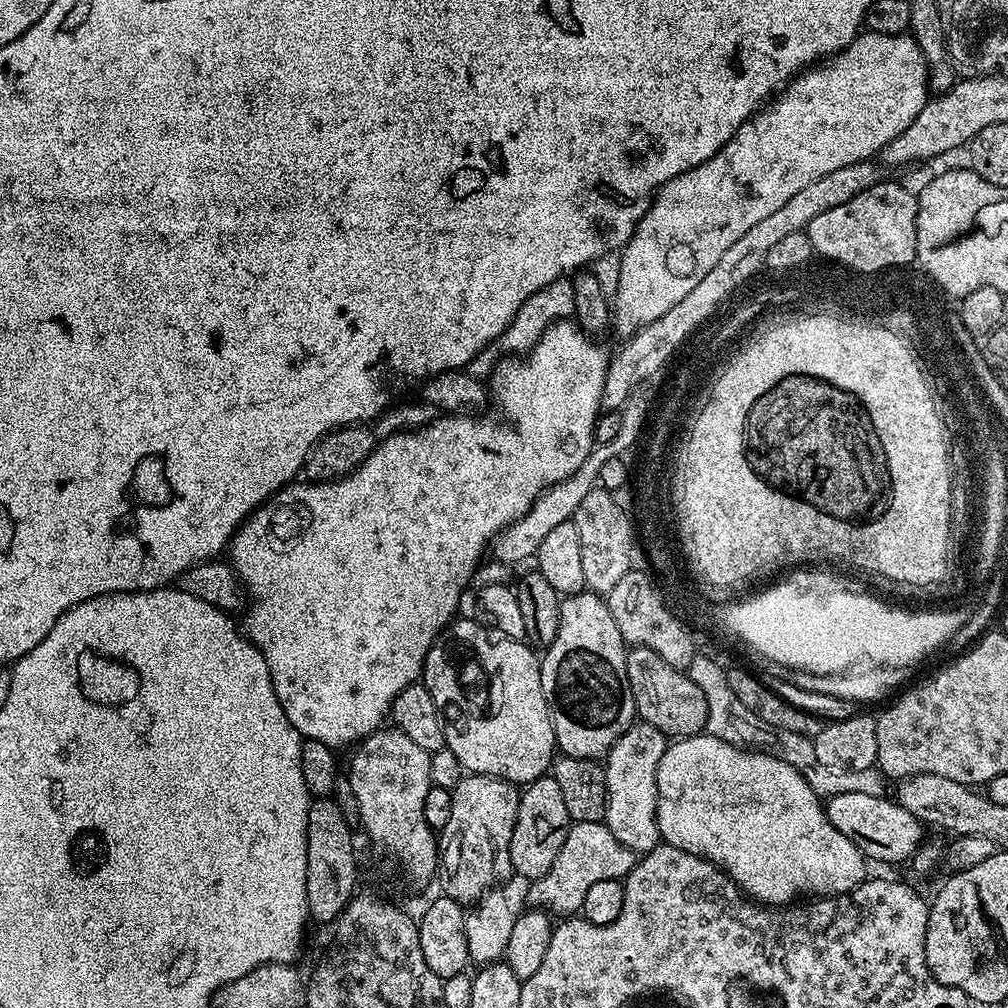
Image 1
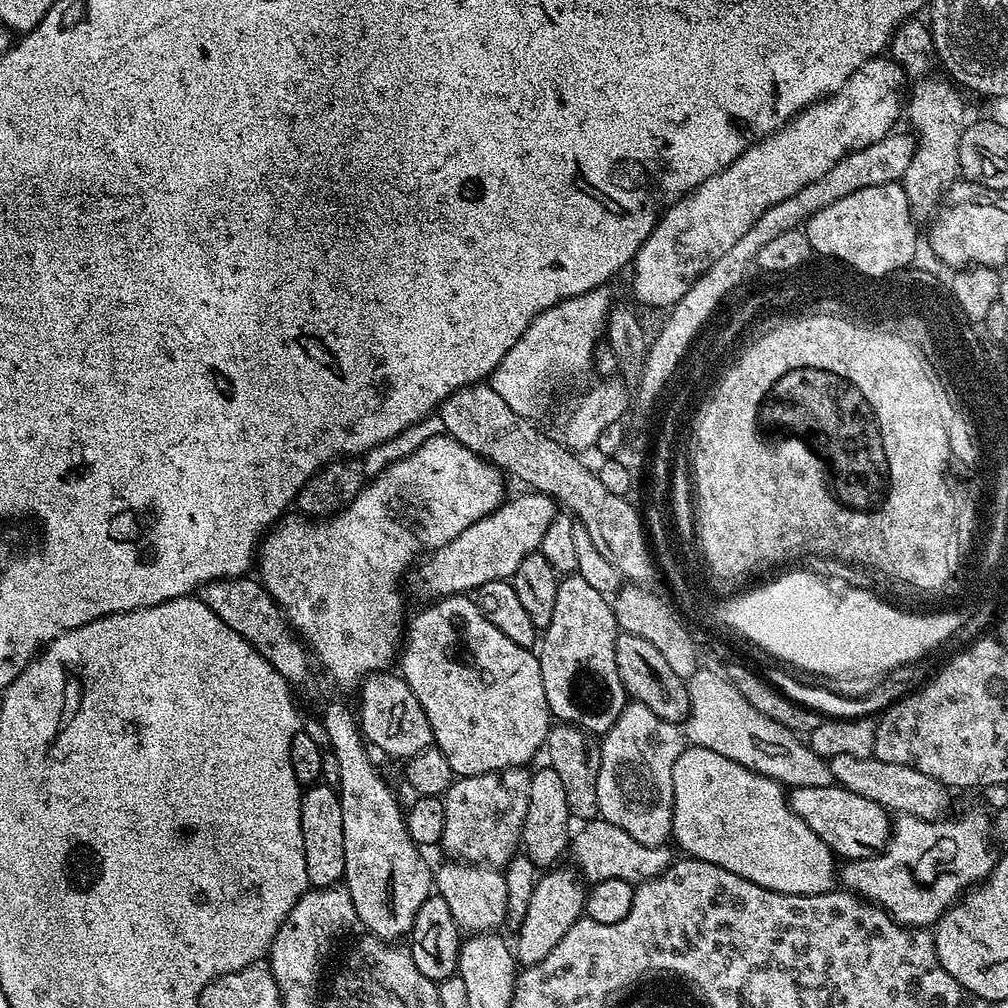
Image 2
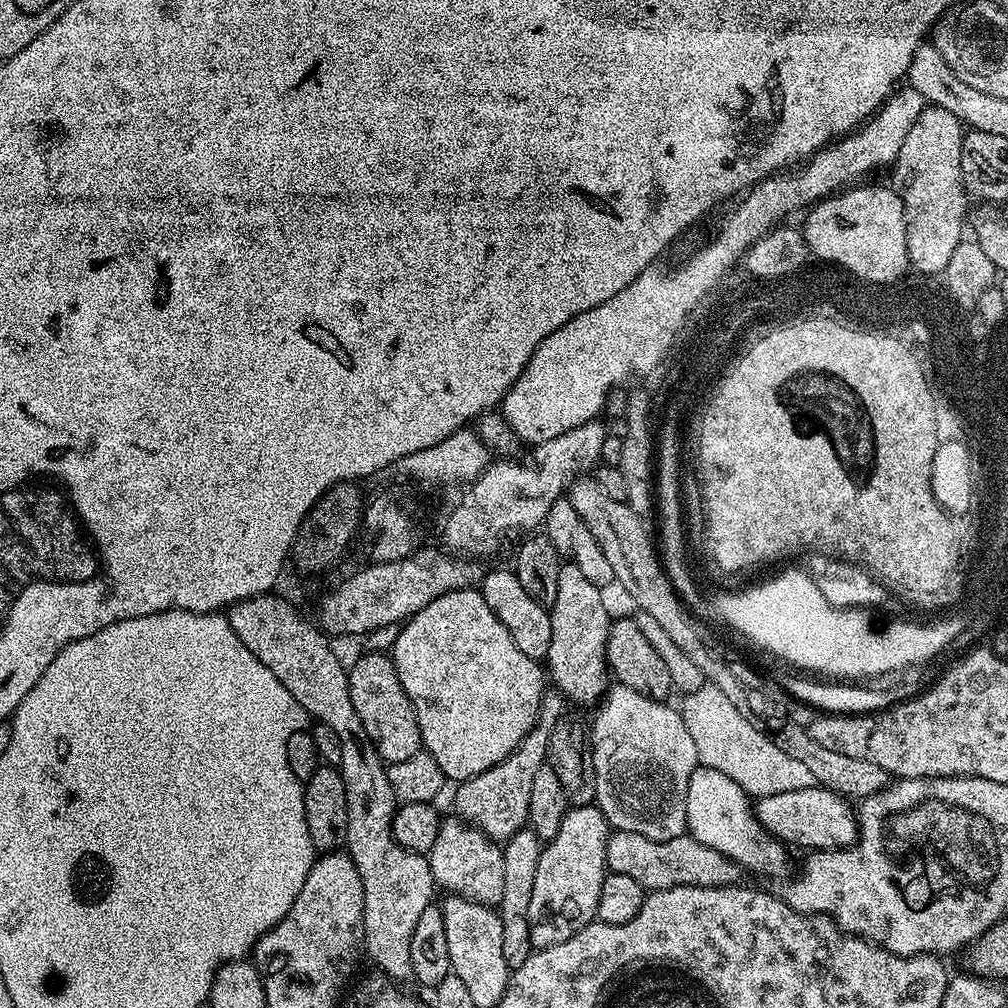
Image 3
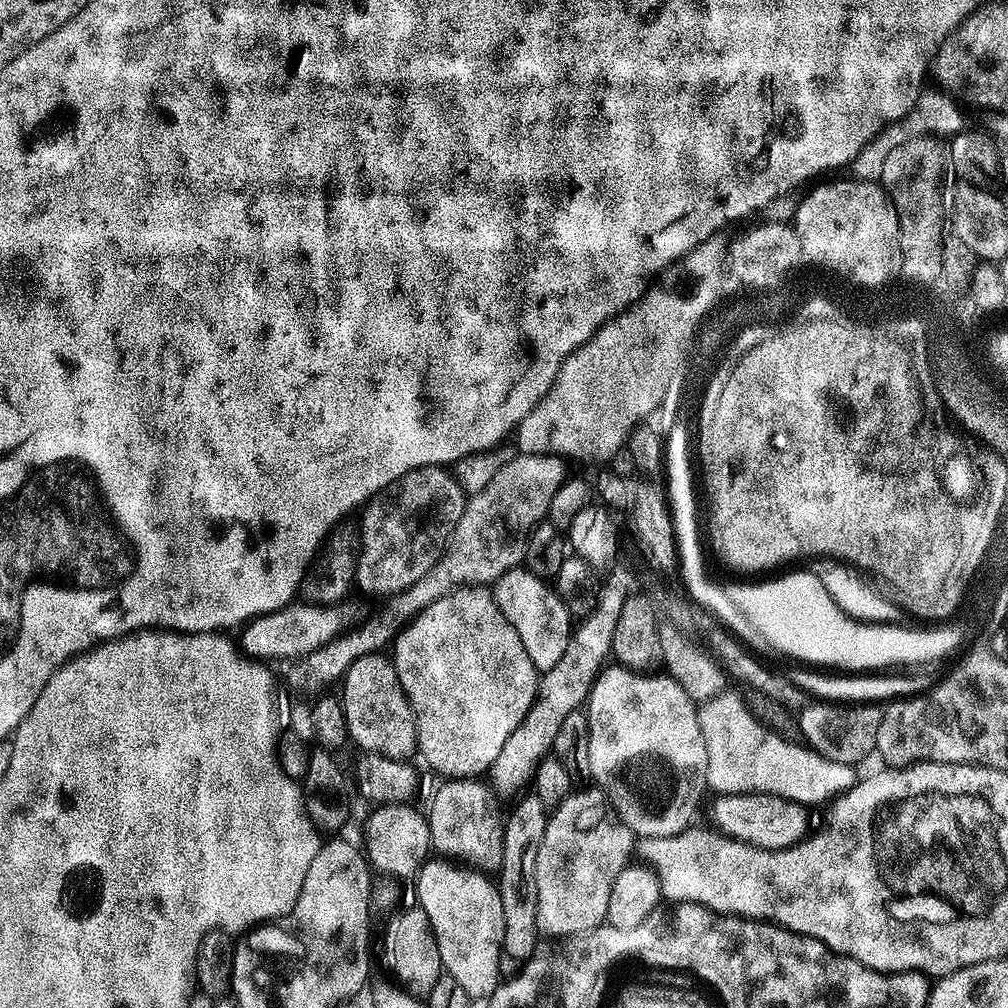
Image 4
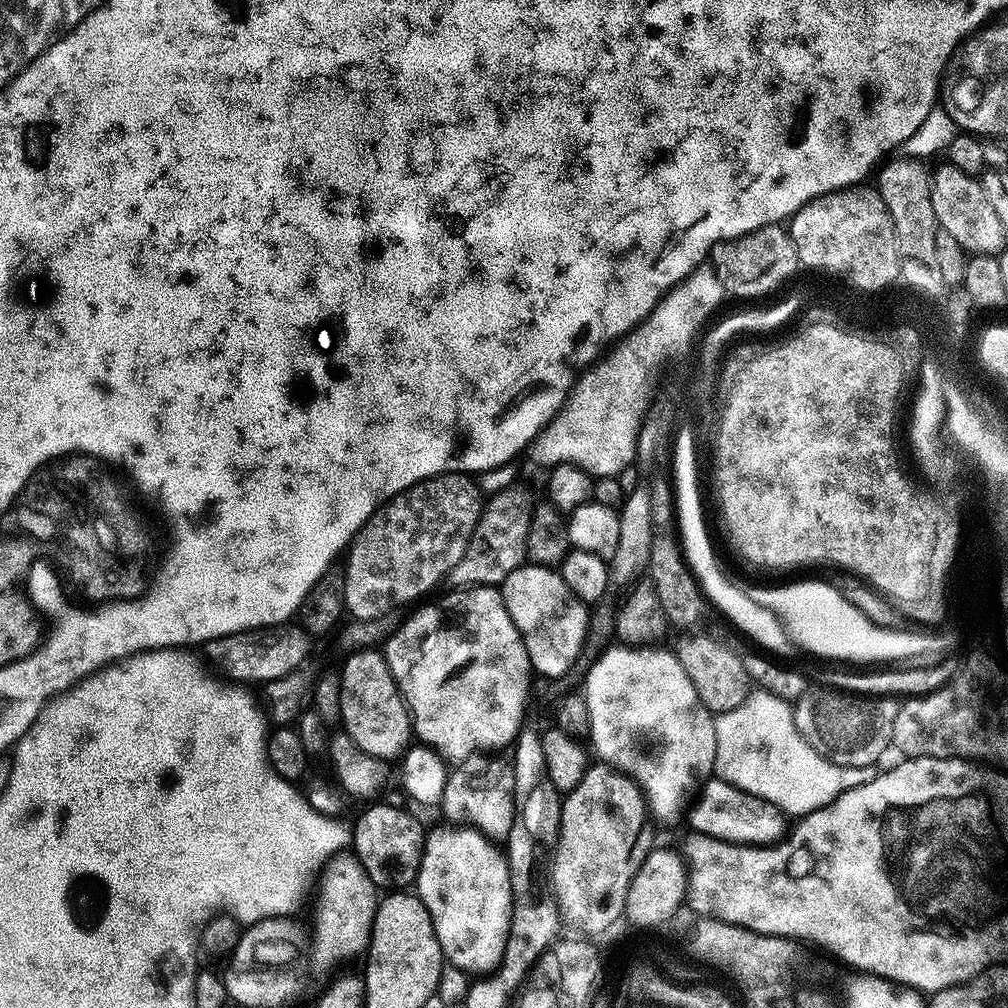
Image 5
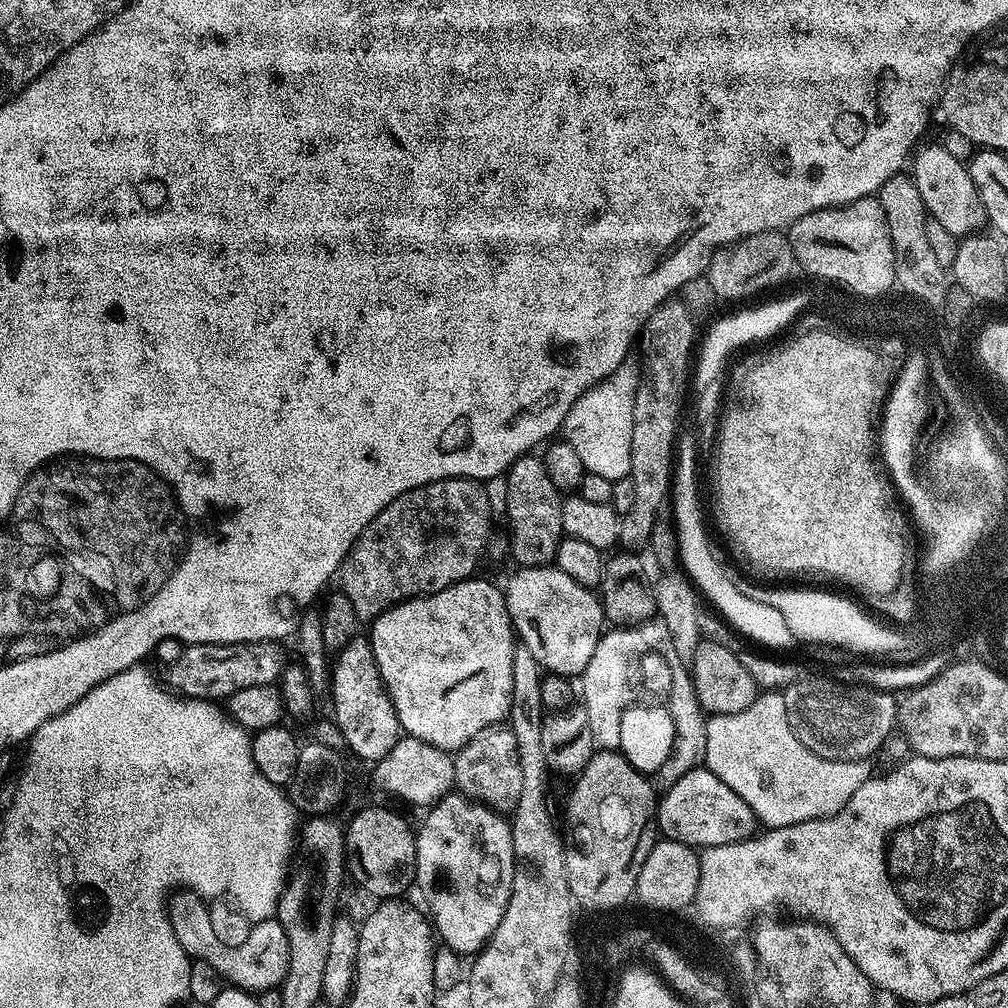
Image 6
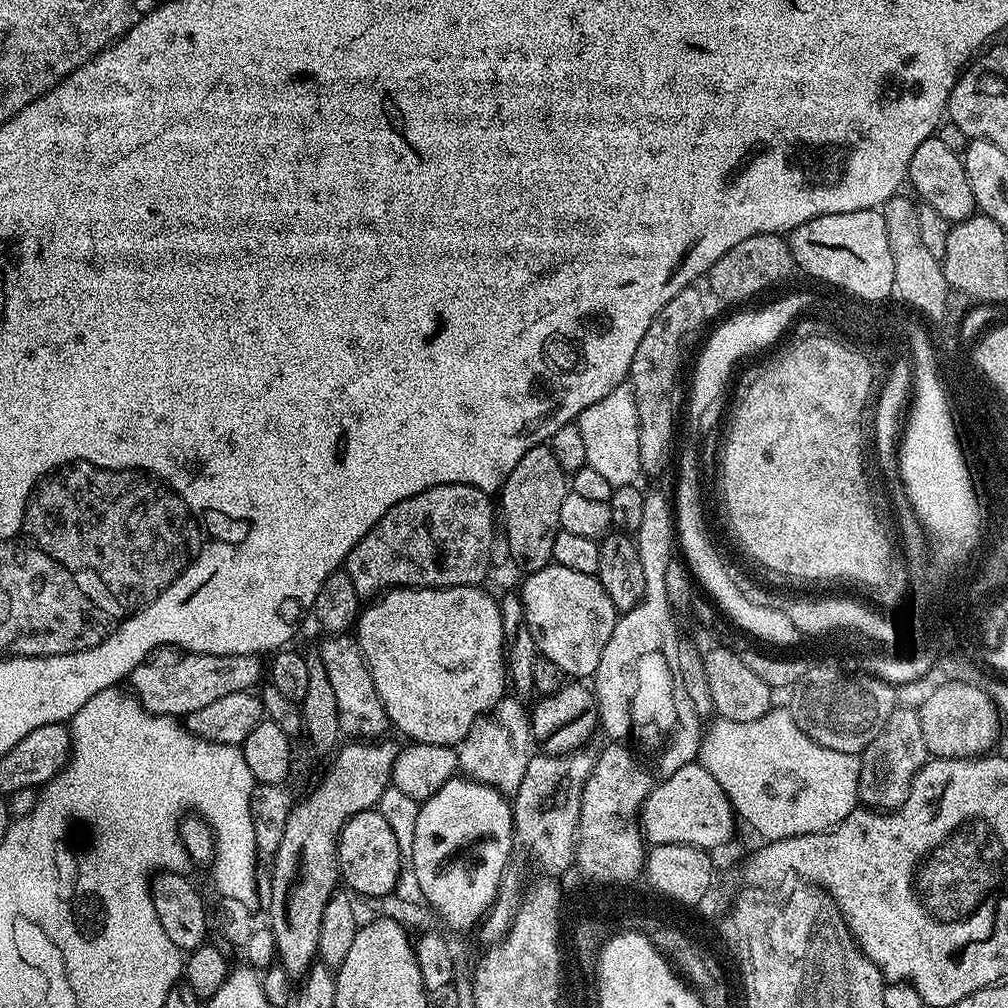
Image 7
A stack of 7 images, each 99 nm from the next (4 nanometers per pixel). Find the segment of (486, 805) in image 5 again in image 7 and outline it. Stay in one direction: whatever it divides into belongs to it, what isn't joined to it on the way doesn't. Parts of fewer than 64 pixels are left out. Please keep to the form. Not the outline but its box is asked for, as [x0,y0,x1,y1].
[459,695,538,794]

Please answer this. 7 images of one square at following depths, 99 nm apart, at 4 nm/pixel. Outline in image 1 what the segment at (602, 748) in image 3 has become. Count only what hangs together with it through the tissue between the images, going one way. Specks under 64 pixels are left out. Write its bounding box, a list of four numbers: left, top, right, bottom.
[603,722,669,854]

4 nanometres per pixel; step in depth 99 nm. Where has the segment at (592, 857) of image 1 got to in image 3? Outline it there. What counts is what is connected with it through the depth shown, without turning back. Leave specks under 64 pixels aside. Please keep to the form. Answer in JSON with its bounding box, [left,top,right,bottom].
[606,830,742,892]

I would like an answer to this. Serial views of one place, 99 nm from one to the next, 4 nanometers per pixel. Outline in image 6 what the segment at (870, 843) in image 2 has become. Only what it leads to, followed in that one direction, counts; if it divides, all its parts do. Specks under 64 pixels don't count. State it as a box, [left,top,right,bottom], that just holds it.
[655,766,757,850]

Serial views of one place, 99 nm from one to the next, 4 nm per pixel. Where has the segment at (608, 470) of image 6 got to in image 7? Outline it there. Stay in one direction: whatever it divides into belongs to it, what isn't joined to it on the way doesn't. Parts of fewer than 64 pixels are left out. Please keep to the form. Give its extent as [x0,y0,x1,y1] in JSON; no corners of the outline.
[578,387,640,489]

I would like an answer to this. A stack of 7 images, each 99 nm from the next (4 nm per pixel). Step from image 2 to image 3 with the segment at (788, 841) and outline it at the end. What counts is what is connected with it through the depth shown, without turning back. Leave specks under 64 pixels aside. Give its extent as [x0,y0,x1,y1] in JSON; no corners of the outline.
[686,767,789,876]

